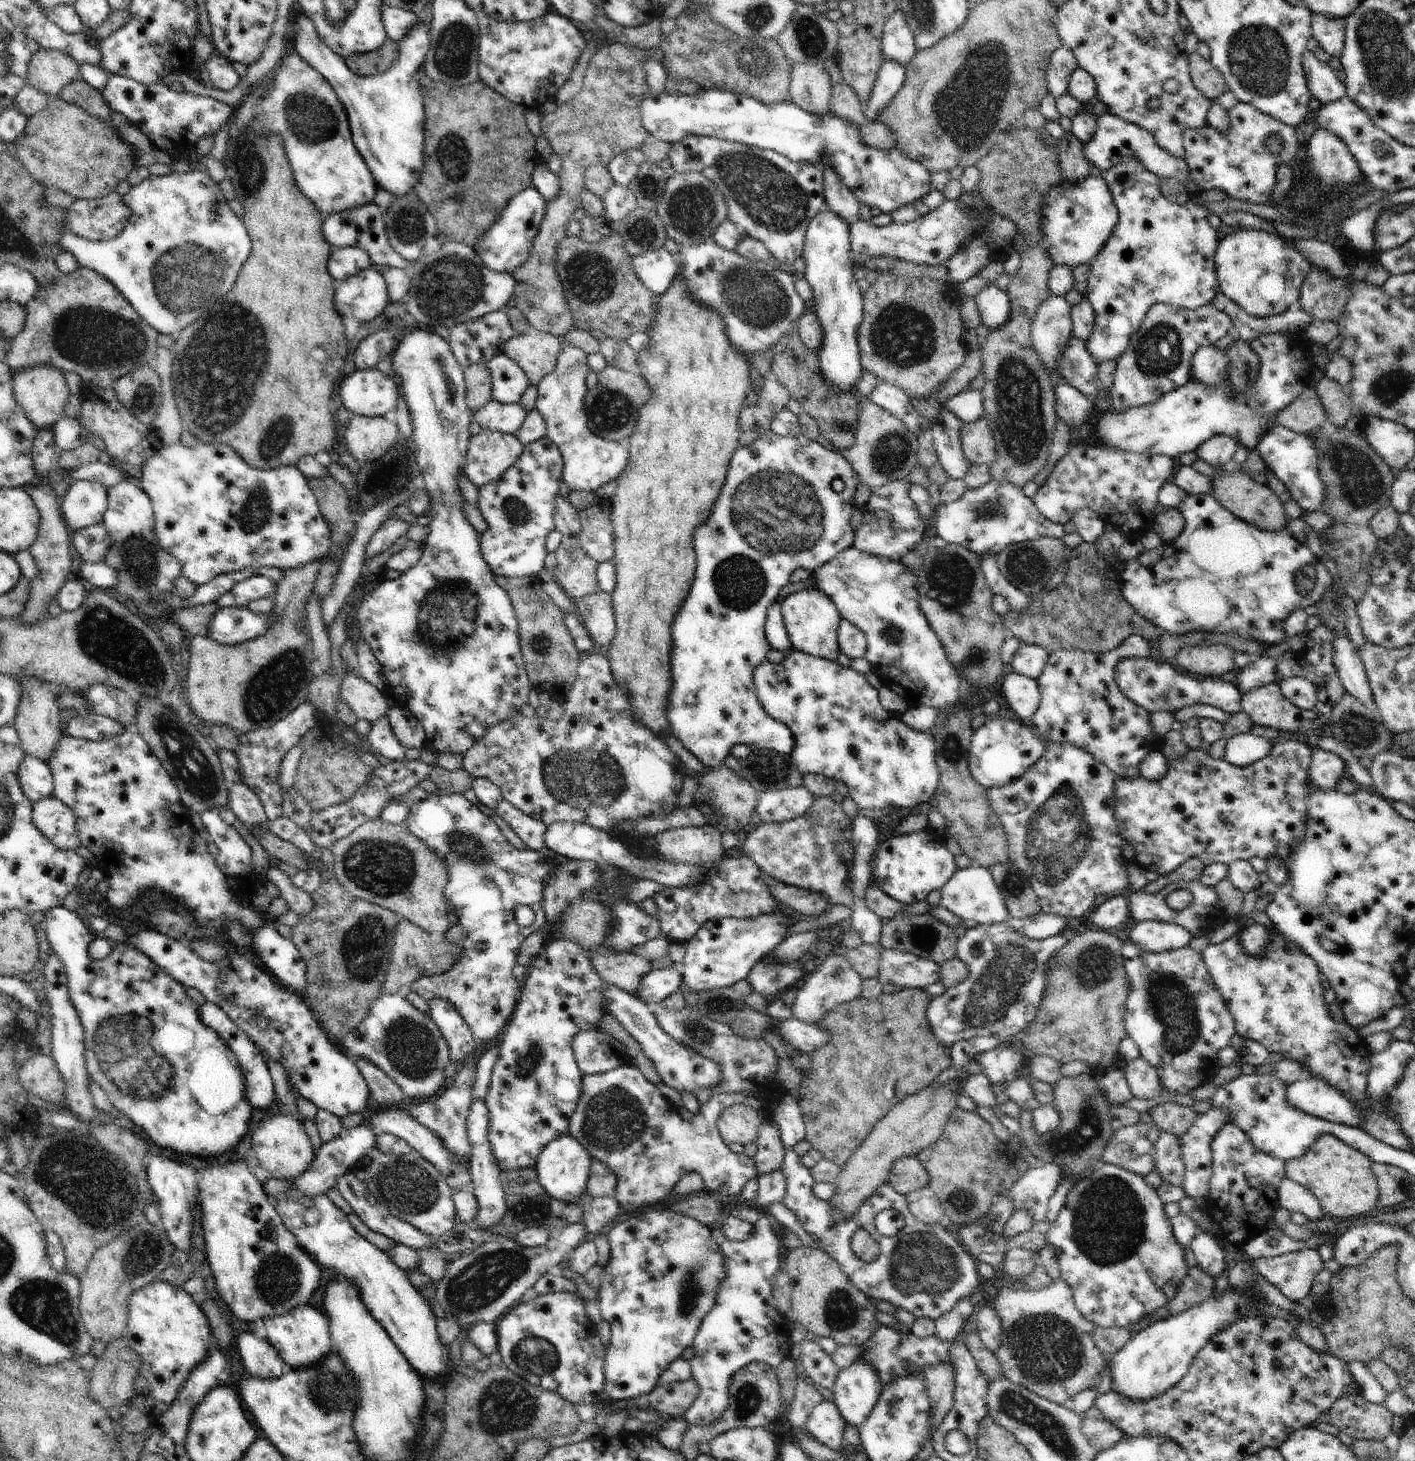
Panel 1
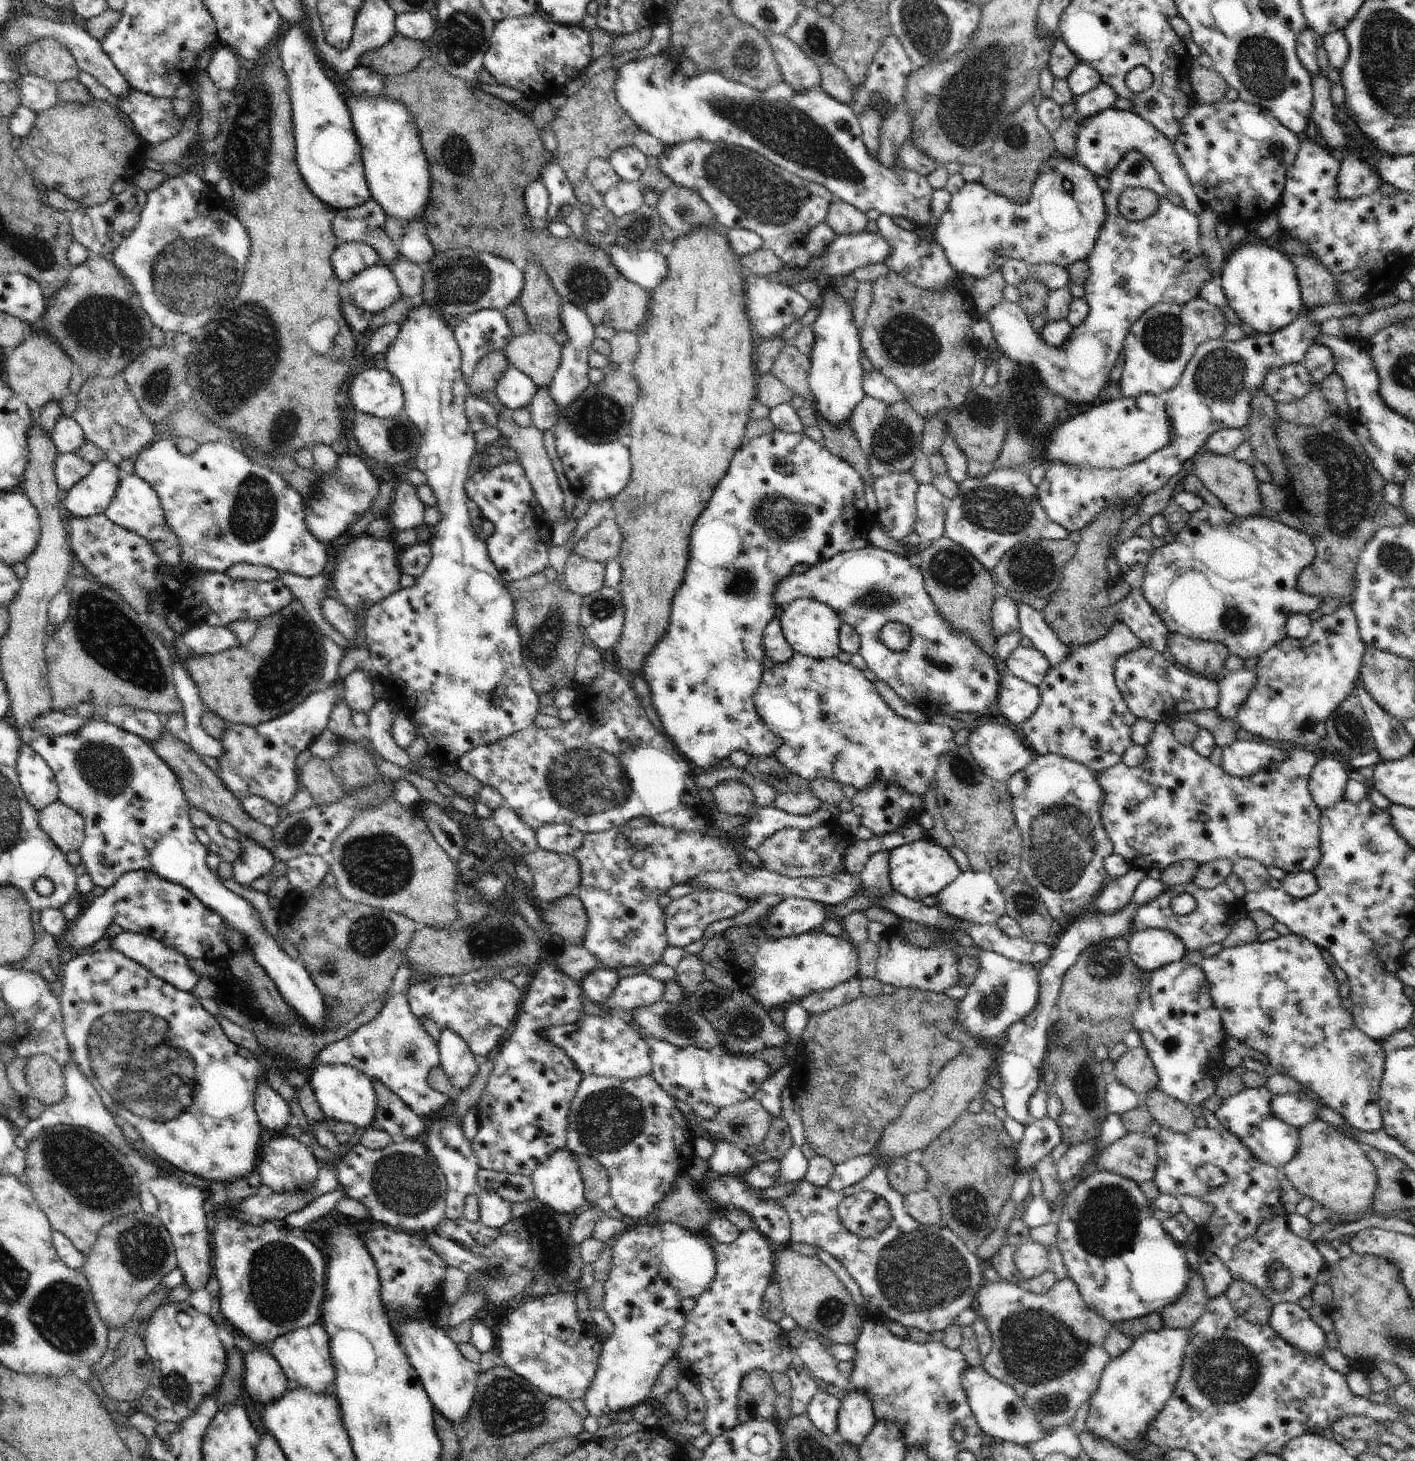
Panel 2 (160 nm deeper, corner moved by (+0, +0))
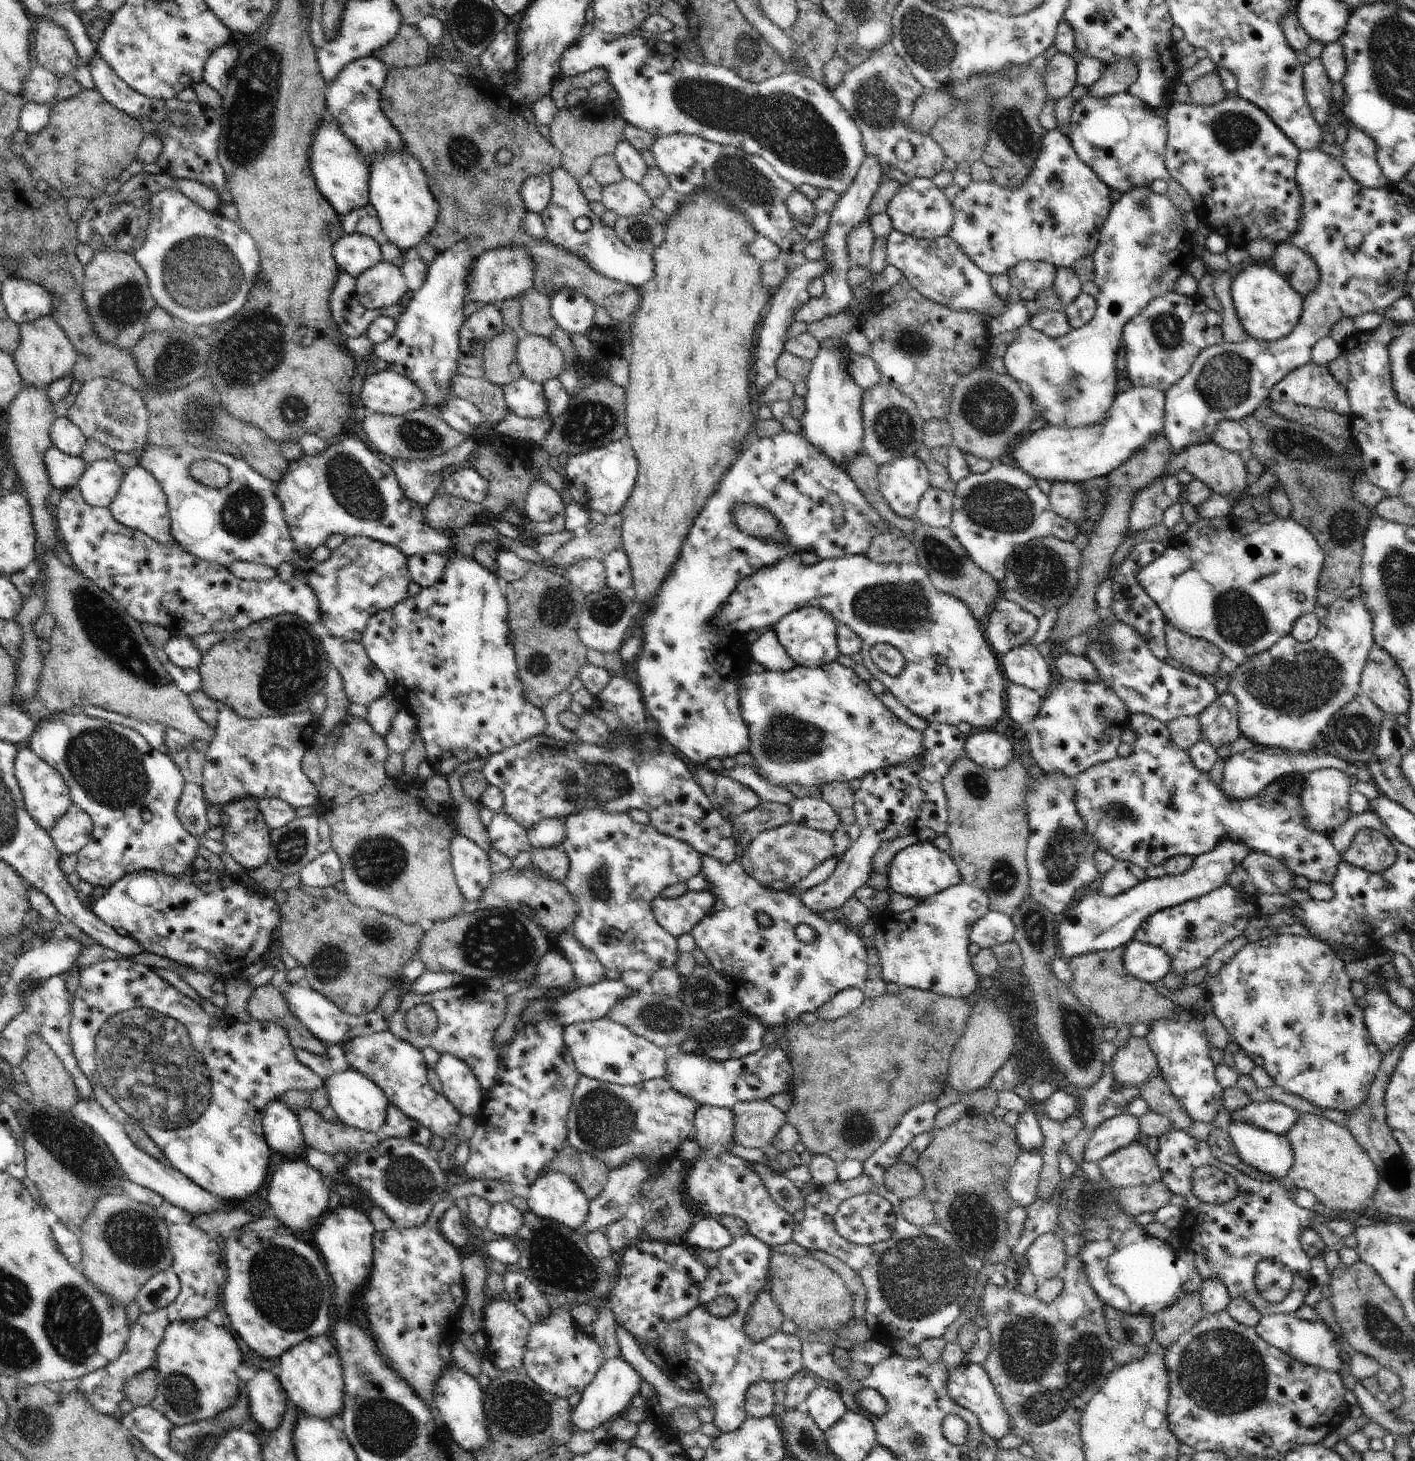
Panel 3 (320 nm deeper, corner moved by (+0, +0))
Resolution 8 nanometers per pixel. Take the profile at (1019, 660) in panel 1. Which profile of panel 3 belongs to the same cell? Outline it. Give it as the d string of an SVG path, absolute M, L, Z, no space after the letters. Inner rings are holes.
M1030 644L1010 649L1002 657L1002 668L1007 682L1041 693L1052 680L1047 658L1042 657L1036 647Z

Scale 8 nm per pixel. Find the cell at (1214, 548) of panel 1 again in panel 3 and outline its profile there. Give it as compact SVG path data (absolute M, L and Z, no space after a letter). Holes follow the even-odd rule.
M1232 515L1224 518L1203 519L1191 524L1186 532L1175 536L1171 544L1166 546L1164 554L1154 562L1148 564L1136 573L1138 584L1146 591L1146 594L1160 607L1168 623L1181 630L1187 635L1206 639L1215 644L1225 657L1232 659L1237 665L1250 660L1253 656L1272 648L1281 638L1291 634L1294 623L1300 616L1314 613L1317 605L1317 590L1319 578L1325 561L1325 552L1320 548L1315 536L1309 529L1300 526L1294 519L1275 519L1269 524L1262 524L1258 521L1249 522Z

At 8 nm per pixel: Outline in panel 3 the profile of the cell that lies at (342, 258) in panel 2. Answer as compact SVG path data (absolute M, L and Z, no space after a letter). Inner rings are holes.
M360 233L343 234L336 241L336 244L334 244L332 254L340 272L347 272L355 279L357 279L363 272L366 272L366 270L372 268L375 264L378 264L383 260L380 244L378 244L372 237Z

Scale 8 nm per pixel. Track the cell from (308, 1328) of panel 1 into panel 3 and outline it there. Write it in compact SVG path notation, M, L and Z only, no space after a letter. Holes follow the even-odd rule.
M322 1335L302 1341L288 1349L280 1358L282 1373L279 1378L293 1402L304 1415L319 1419L336 1418L344 1408L343 1368L339 1352L330 1336Z

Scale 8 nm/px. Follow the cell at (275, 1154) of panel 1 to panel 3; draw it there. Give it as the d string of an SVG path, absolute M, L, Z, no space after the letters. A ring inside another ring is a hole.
M300 1156L296 1158L283 1158L268 1186L267 1201L270 1204L269 1212L276 1216L288 1231L306 1232L314 1230L318 1226L318 1218L324 1214L328 1208L330 1200L330 1184L326 1183L321 1172L312 1168L306 1158Z

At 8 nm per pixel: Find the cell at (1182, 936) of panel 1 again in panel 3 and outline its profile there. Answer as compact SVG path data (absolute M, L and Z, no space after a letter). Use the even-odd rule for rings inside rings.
M1134 940L1126 945L1121 961L1128 974L1152 984L1171 969L1170 957L1162 948Z

